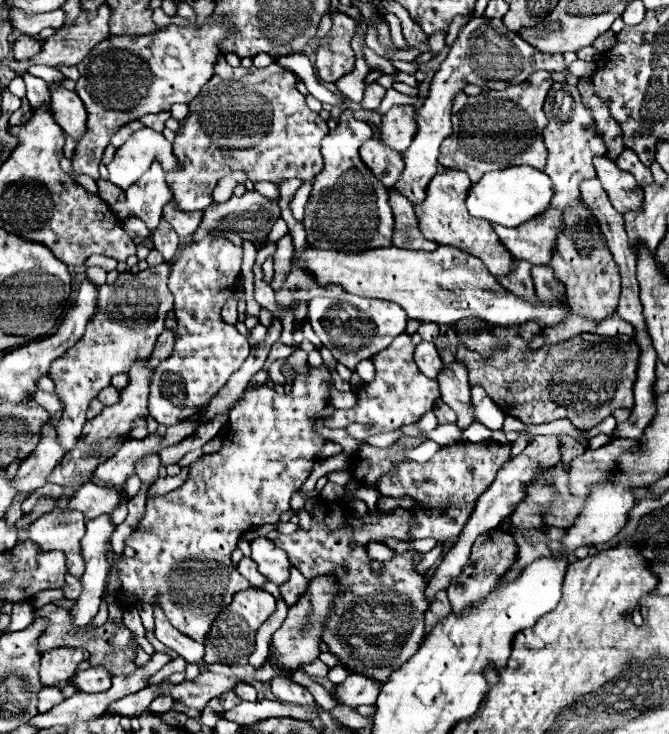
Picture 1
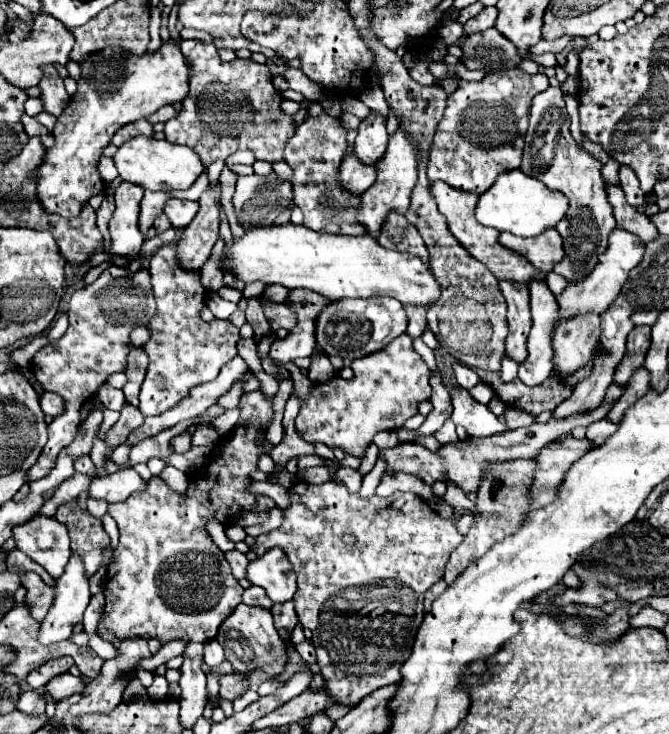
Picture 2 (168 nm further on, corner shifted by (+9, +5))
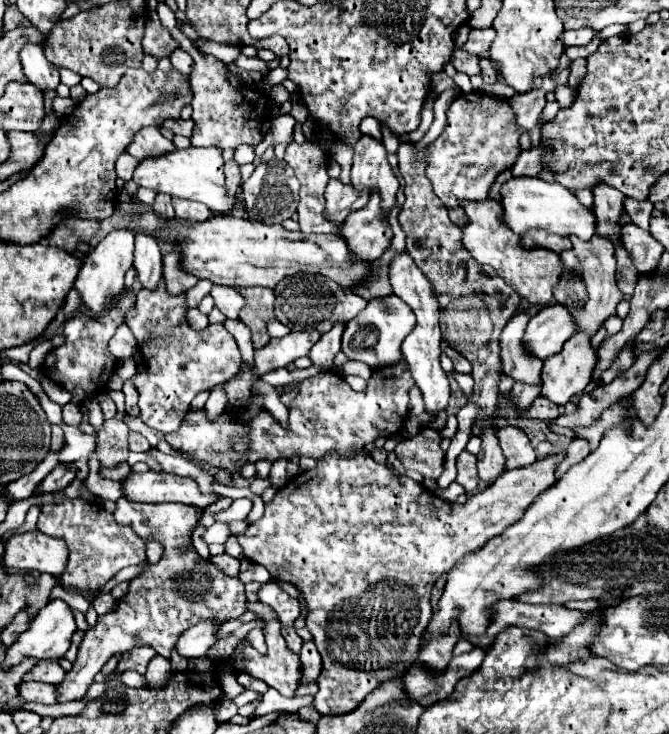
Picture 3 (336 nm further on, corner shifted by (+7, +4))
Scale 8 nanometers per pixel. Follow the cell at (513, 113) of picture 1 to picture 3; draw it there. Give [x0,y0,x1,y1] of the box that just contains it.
[427,92,521,226]

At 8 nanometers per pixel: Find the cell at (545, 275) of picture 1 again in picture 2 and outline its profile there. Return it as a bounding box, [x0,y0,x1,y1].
[519,279,559,385]

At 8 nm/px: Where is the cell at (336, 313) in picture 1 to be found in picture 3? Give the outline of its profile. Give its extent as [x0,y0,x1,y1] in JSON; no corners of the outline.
[343,294,415,368]

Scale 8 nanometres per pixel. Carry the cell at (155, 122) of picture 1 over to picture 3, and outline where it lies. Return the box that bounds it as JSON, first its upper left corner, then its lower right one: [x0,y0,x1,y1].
[165,120,193,138]

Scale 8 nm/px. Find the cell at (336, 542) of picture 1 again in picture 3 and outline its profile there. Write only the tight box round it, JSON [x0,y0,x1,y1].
[237,450,563,716]

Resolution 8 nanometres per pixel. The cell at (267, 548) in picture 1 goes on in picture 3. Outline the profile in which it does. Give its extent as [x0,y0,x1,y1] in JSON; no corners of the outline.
[259,582,301,626]

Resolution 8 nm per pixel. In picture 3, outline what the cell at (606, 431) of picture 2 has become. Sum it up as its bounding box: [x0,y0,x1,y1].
[557,438,591,480]

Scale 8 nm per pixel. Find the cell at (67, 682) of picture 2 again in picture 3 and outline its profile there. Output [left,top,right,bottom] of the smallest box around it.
[17,682,55,704]

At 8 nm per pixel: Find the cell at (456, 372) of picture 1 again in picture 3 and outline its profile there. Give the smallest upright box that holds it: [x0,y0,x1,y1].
[497,426,537,470]

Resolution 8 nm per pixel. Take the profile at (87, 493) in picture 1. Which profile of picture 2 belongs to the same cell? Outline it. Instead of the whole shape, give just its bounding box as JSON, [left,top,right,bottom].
[87,469,145,503]

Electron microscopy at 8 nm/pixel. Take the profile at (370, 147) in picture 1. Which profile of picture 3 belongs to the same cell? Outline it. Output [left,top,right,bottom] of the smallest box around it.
[325,180,369,224]

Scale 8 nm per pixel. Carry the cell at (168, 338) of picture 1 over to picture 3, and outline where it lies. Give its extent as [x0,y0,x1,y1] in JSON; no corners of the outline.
[123,382,139,416]

